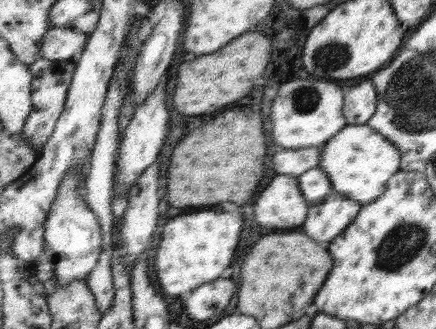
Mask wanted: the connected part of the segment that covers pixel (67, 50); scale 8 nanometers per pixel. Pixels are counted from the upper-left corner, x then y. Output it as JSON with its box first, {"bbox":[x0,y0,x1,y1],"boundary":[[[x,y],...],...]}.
{"bbox":[43,25,90,60],"boundary":[[[80,25],[54,27],[44,40],[43,57],[51,60],[68,60],[82,52],[89,40],[90,34],[83,32]]]}

